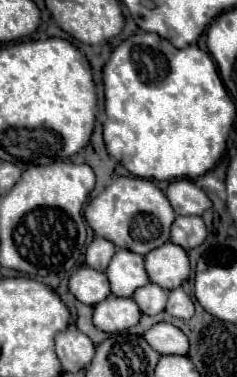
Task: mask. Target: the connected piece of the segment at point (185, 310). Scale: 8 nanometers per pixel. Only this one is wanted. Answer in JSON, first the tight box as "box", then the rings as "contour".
{"box":[166,288,194,320],"contour":[[[174,288],[168,294],[166,312],[172,314],[172,316],[176,316],[176,318],[188,320],[188,318],[194,316],[194,302],[190,300],[190,296],[182,288]]]}

